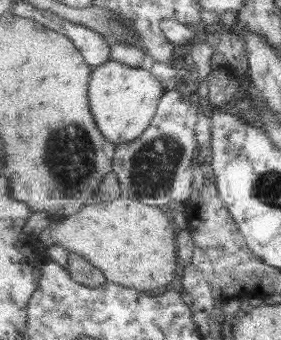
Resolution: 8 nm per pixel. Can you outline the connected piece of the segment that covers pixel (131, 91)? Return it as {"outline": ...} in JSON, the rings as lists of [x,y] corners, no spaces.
{"outline":[[[110,61],[96,67],[91,76],[89,99],[97,126],[112,143],[128,143],[138,139],[158,113],[167,86],[150,75],[150,71]]]}

